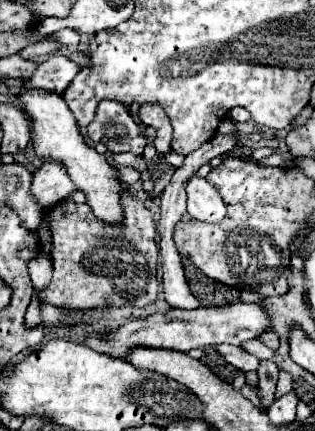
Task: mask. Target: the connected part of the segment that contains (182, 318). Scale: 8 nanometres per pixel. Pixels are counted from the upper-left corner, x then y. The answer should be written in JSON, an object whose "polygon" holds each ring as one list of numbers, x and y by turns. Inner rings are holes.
{"polygon":[[236,302,220,308,196,308,196,310,168,310,158,312,154,316,148,316,144,320,132,320,108,334,108,338,102,336,90,336,86,344,96,350,110,356,122,358,130,348,134,346,146,346,146,348,168,348,168,350,180,350,188,352,192,348,204,348,204,346,218,346,218,344,236,344,240,346,248,338,258,338,262,332,270,330,272,318,268,316,266,308,262,304,246,304]]}

